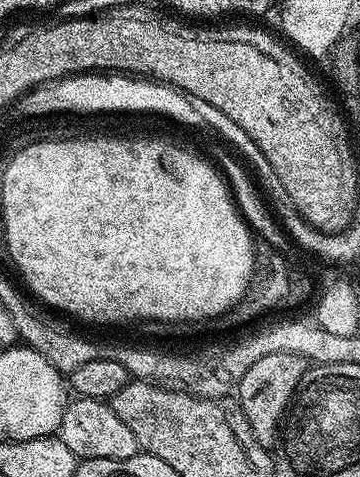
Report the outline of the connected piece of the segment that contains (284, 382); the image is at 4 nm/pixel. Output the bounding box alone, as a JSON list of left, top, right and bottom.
[236,353,308,449]

